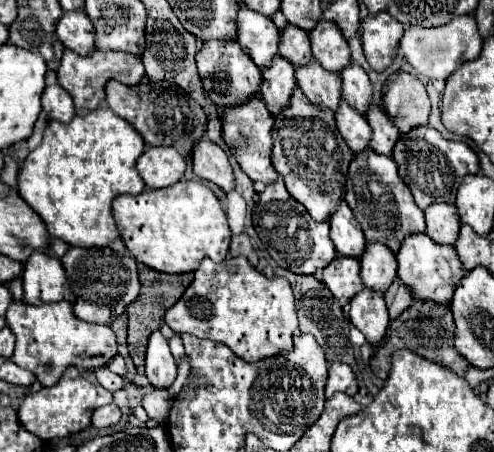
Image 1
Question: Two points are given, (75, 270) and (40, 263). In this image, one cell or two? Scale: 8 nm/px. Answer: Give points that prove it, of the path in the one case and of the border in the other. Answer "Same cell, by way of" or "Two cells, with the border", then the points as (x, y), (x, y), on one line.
Two cells, with the border (61, 258), (62, 264), (64, 265), (66, 271), (66, 276), (68, 277), (68, 282), (71, 291), (74, 293), (75, 296), (75, 302), (73, 303)

